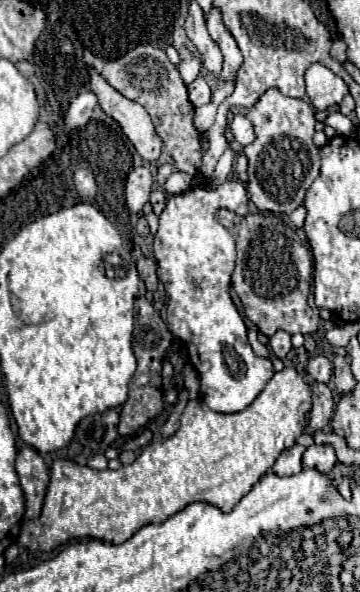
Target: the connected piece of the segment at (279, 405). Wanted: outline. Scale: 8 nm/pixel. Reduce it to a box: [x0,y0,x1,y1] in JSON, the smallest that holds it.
[18,367,312,551]

